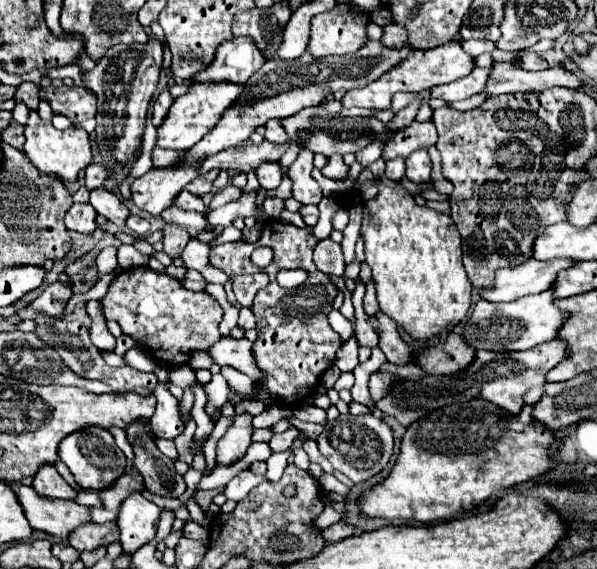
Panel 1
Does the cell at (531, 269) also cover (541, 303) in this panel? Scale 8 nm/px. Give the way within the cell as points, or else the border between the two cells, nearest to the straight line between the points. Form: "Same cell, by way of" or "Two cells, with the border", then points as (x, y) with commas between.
Two cells, with the border (482, 299), (488, 302), (508, 303), (519, 300), (524, 296), (539, 294), (540, 292), (552, 289)

